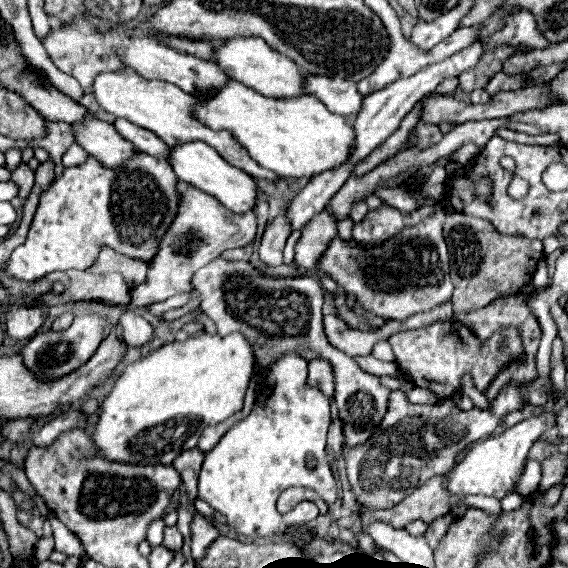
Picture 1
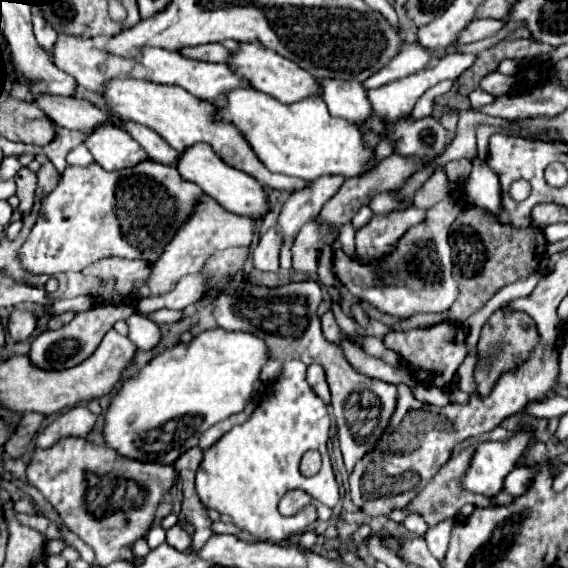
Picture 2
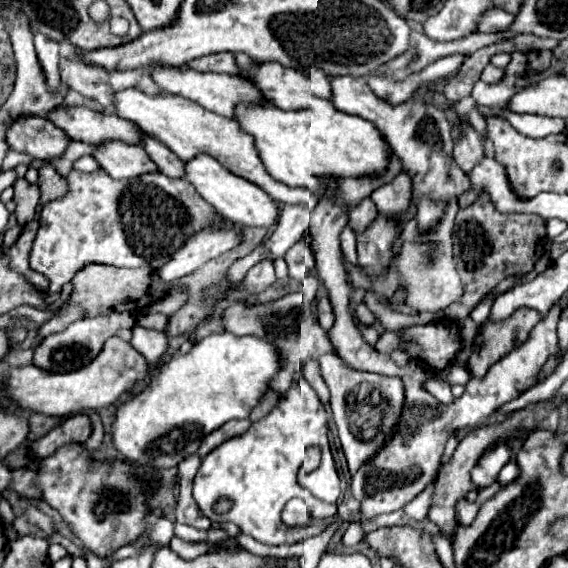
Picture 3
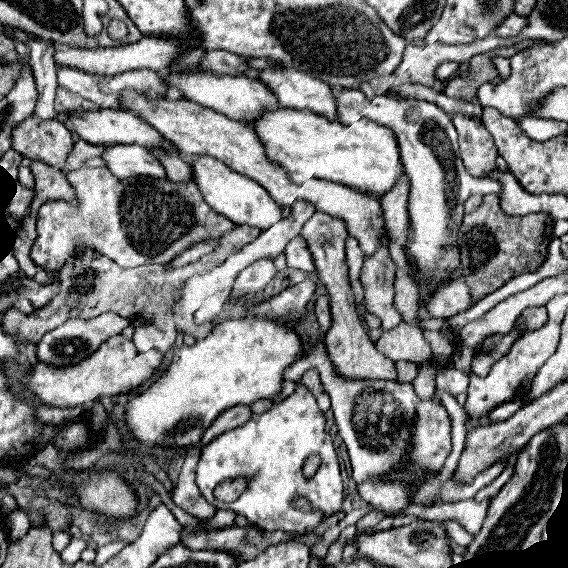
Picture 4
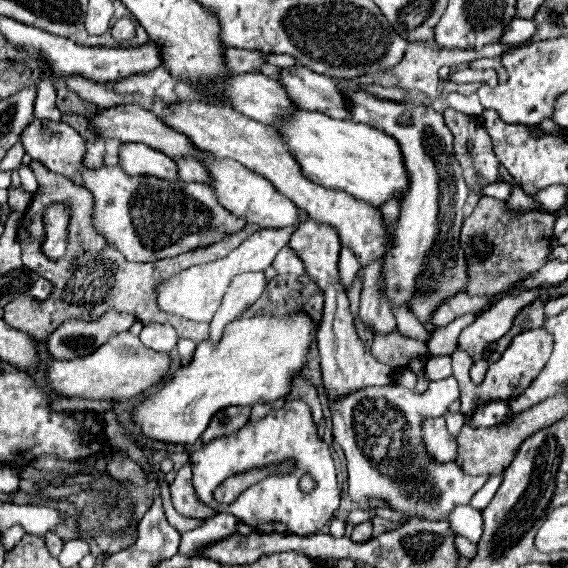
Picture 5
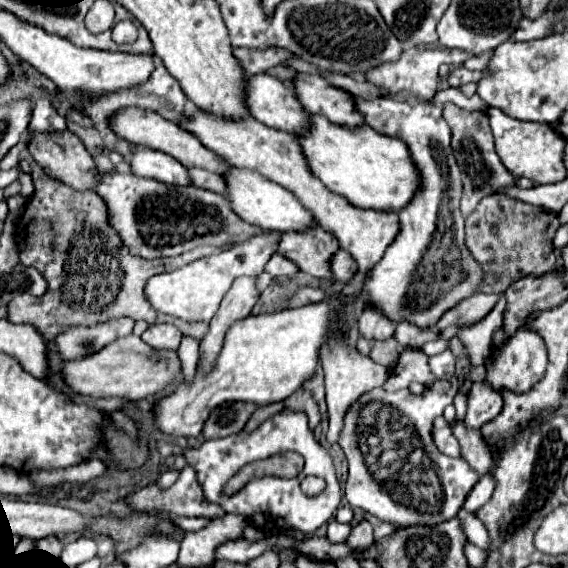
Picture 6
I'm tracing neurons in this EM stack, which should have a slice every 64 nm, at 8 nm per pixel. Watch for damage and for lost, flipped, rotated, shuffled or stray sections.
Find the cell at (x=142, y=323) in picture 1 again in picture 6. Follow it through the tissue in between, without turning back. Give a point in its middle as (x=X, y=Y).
(x=164, y=336)

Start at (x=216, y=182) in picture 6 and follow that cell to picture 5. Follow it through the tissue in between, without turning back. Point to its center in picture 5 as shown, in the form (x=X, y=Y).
(x=190, y=170)

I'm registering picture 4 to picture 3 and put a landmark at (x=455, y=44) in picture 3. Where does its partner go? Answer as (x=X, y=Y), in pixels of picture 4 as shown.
(x=459, y=47)

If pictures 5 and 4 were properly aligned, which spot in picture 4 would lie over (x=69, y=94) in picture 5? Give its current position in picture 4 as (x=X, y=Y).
(x=65, y=98)

